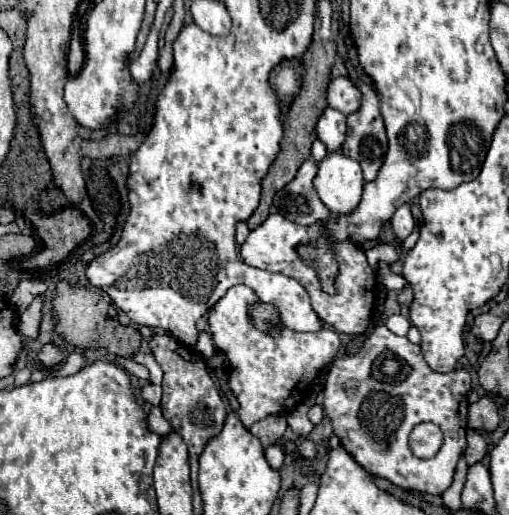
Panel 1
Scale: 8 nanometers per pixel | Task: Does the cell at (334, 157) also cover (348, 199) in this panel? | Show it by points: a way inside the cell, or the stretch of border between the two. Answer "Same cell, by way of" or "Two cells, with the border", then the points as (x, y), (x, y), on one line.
Same cell, by way of (342, 193)

